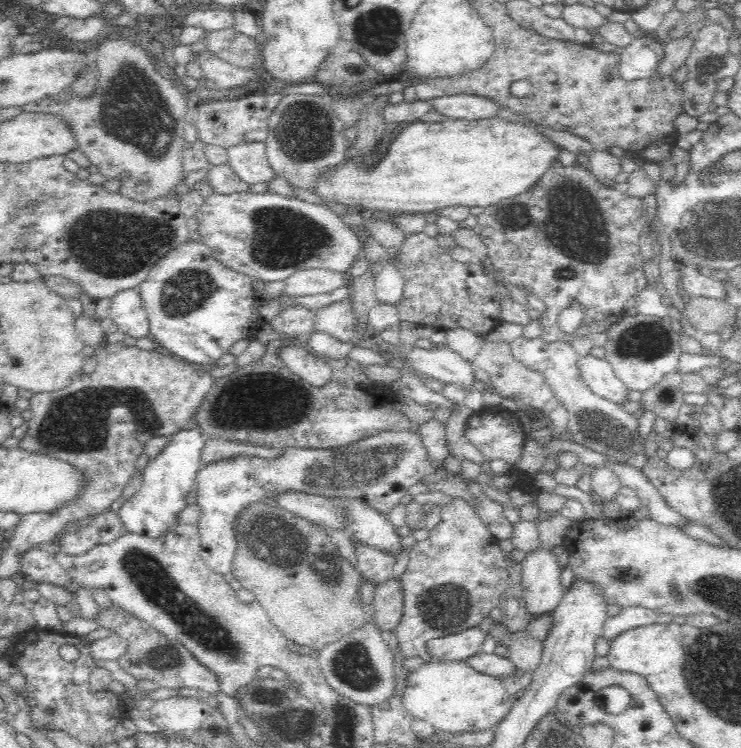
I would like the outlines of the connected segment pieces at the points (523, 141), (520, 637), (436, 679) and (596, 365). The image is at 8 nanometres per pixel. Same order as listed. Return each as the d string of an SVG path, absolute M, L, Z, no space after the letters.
M494 115L474 120L442 118L432 123L416 120L392 142L385 158L376 168L364 168L352 160L347 161L332 174L332 178L328 178L328 182L320 184L317 194L330 202L356 206L363 213L371 208L392 216L407 216L409 213L424 215L457 204L485 208L534 188L544 174L558 166L562 150L552 136L532 122L509 121Z
M494 621L489 636L506 650L513 663L522 670L533 670L540 660L542 641L527 629L512 632L504 622Z
M434 657L407 671L404 708L444 732L492 728L513 705L506 686L495 676L480 672L470 661Z
M588 353L586 356L578 356L576 366L578 375L593 394L616 404L627 399L628 392L625 385L606 358L598 358Z

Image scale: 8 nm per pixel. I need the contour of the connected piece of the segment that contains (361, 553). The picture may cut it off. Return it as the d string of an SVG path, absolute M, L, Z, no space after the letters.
M358 543L358 571L365 579L384 583L392 576L392 568L396 566L396 561L387 554L369 549L367 546Z

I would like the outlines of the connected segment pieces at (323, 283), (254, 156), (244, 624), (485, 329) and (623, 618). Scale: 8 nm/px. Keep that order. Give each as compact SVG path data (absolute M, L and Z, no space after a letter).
M300 269L283 280L283 292L290 296L330 293L335 288L348 284L347 278L347 274L330 269Z
M244 140L227 150L230 157L228 164L248 183L268 182L276 177L268 160L266 140L262 142Z
M181 524L172 532L172 534L168 534L167 537L164 538L158 538L158 540L152 540L150 538L144 538L143 536L140 536L139 534L130 534L130 533L124 533L120 538L116 538L116 540L113 540L112 542L106 543L106 544L99 544L98 546L94 546L92 550L88 550L86 554L82 554L80 556L72 556L70 554L66 554L65 552L58 551L54 552L54 554L51 554L55 559L56 562L59 562L64 569L72 575L72 579L74 579L74 582L76 586L78 587L83 587L87 590L90 590L91 594L96 594L96 592L104 592L110 600L112 600L114 606L119 607L121 610L125 610L126 612L129 612L133 618L138 618L139 620L142 620L143 622L146 622L149 626L152 626L153 628L156 628L158 631L160 631L164 636L168 637L169 639L176 639L180 644L183 644L184 646L187 646L188 649L192 651L196 655L196 657L199 658L200 662L203 662L204 665L214 669L216 673L222 677L222 691L225 692L227 695L235 697L236 694L239 694L240 691L244 690L246 686L251 685L254 683L255 680L255 674L258 672L262 666L272 666L274 669L275 668L282 668L282 670L286 673L286 670L284 670L284 666L288 666L288 662L290 662L290 649L288 649L288 637L284 635L282 631L280 631L274 622L268 617L268 613L260 606L255 600L252 603L242 603L238 597L236 596L236 591L232 590L230 588L230 585L224 580L223 575L218 574L217 572L214 572L205 562L204 559L201 557L201 542L202 542L202 537L200 537L200 531L198 530L198 525L194 524Z
M434 232L402 233L401 247L391 260L404 281L403 293L395 304L399 322L446 332L464 328L484 338L503 323L500 317L503 303L514 302L506 284L490 282L488 273L478 260L470 260L467 264L455 260L450 249L440 246Z
M643 606L624 607L616 616L607 617L601 636L611 641L628 630L655 624L657 618L657 612L649 608Z

